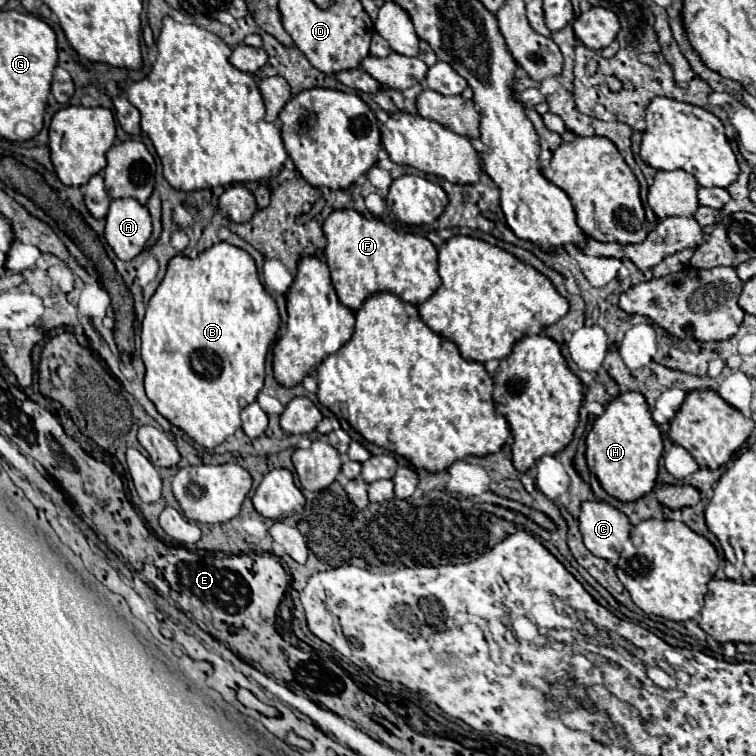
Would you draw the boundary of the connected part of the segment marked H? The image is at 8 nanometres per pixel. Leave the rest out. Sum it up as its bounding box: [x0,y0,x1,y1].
[587,391,661,501]

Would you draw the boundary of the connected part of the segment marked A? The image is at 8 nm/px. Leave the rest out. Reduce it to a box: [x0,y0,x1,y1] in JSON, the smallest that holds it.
[105,199,153,261]

